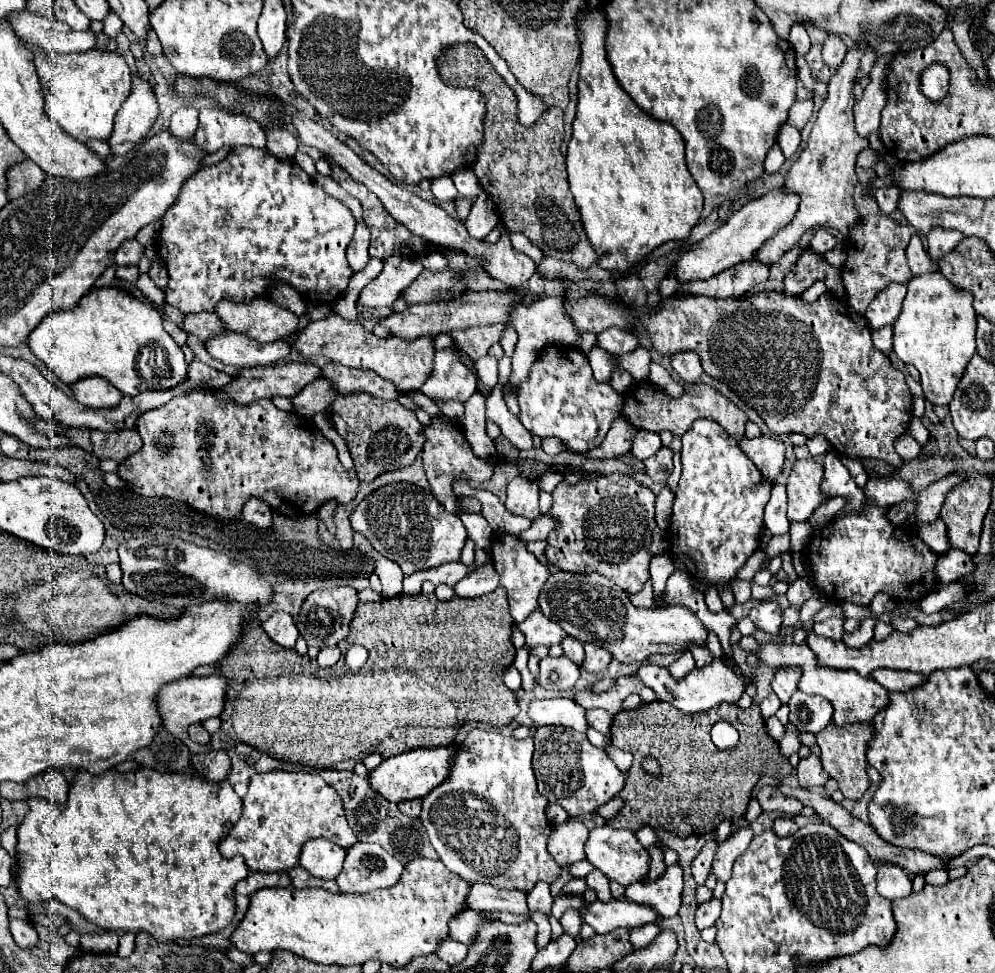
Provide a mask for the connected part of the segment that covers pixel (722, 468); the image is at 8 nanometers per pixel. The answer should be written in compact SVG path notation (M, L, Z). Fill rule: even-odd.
M695 420L681 440L683 474L668 530L671 556L679 558L681 566L701 582L727 584L759 546L764 508L773 484L741 452L737 440L713 420ZM745 512L755 514L755 520L745 520Z

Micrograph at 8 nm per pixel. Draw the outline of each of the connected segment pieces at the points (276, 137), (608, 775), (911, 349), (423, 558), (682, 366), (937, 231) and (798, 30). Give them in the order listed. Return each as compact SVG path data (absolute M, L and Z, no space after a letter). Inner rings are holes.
M263 126L263 132L267 136L267 150L273 152L273 156L277 156L281 160L291 160L295 156L299 140L289 130Z
M561 726L537 728L533 770L541 796L553 804L561 804L569 816L591 814L595 808L615 798L625 784L625 774L609 760L605 750L595 748L581 732Z
M939 270L915 276L907 284L903 310L893 326L893 350L897 358L919 370L925 400L931 404L949 404L953 392L975 354L977 314L973 296L953 286Z
M403 482L381 486L367 496L367 500L363 500L351 514L351 526L355 532L367 536L379 554L397 562L405 578L417 570L429 570L447 562L457 562L467 540L465 526L457 514L441 508L429 490Z
M677 352L677 354L673 354L671 366L677 372L677 376L681 378L681 382L685 382L685 384L697 382L699 376L703 374L701 360L695 352Z
M933 228L927 236L929 240L929 256L933 260L939 260L941 256L945 256L947 252L951 252L959 242L961 242L963 234L955 232L955 230L943 230L943 228Z
M793 26L793 28L791 28L789 42L791 42L791 46L795 48L795 52L797 52L799 56L805 56L805 54L809 52L809 48L811 48L809 34L807 34L807 30L805 30L803 26Z

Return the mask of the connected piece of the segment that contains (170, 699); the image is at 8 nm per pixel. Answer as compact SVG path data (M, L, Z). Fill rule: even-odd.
M201 666L201 668L197 668L197 672L193 672L193 676L187 676L185 680L177 680L177 682L169 682L169 684L161 686L155 696L161 726L165 730L169 730L173 736L177 736L179 740L183 740L185 744L191 744L187 728L191 724L197 724L211 716L221 714L223 704L225 704L225 688L227 688L227 680L217 674L215 666ZM195 676L201 676L201 678L195 678Z

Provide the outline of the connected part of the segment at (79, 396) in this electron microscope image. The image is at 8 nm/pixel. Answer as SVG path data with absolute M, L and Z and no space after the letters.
M99 376L83 378L71 384L71 390L73 398L87 408L113 408L123 398L123 394L117 388L113 388L113 384L109 384Z

